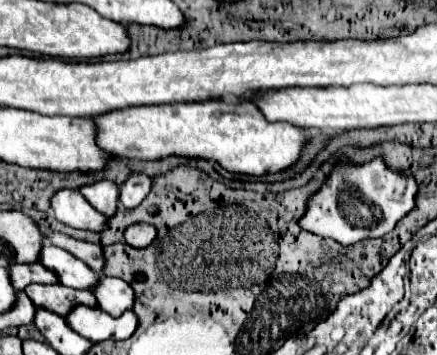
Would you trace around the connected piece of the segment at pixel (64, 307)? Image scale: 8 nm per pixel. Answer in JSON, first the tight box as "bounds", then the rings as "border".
{"bounds":[25,285,97,317],"border":[[[29,285],[25,293],[35,303],[35,307],[53,311],[61,317],[67,317],[75,305],[97,307],[97,299],[93,293],[67,289],[65,285]]]}

